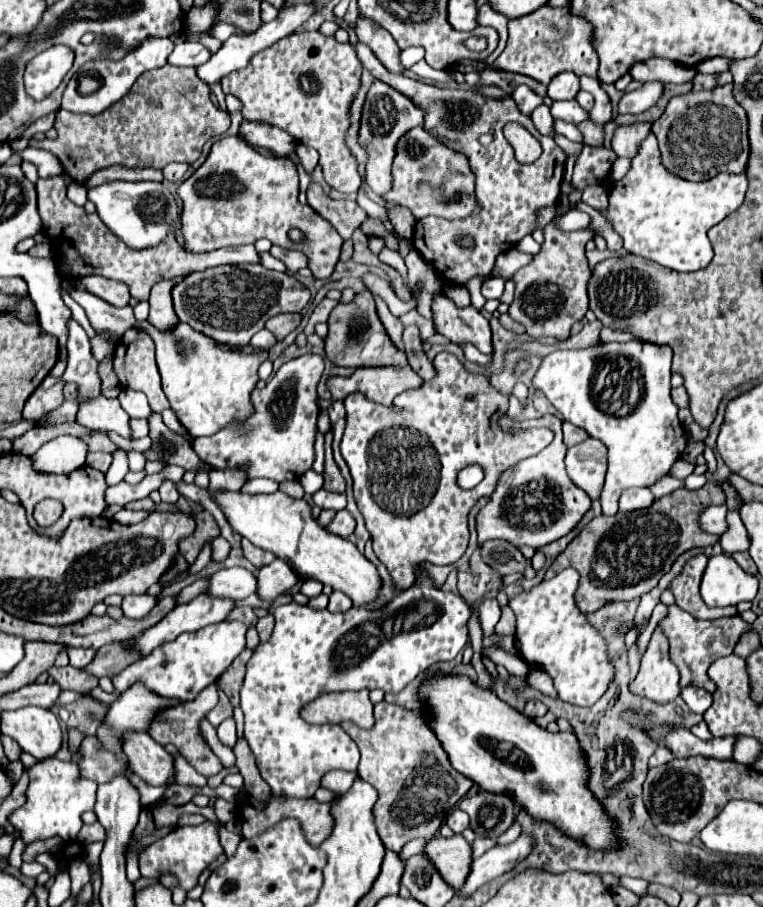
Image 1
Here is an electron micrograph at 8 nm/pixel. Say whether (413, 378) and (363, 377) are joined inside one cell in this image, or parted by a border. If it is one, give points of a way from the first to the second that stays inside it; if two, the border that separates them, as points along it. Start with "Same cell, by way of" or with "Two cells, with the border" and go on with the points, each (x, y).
Same cell, by way of (388, 380)

